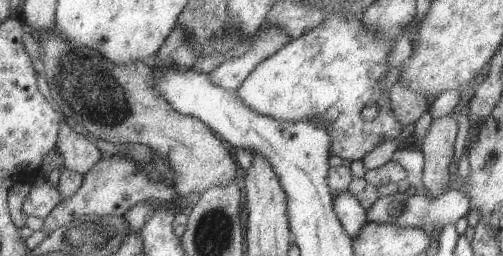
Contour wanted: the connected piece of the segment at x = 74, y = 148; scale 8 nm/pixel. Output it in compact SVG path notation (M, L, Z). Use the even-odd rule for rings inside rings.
M65 122L59 130L58 152L64 158L64 167L84 176L103 156L94 142L76 133L71 122Z

